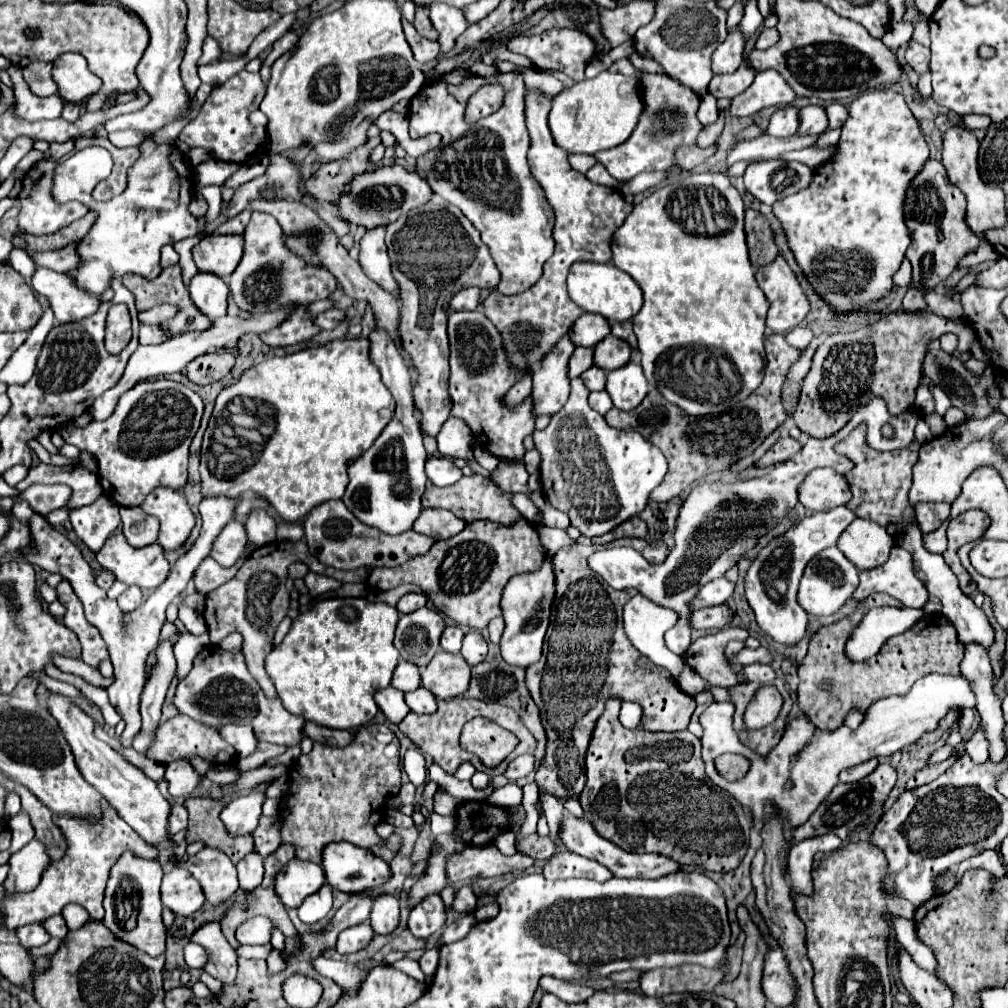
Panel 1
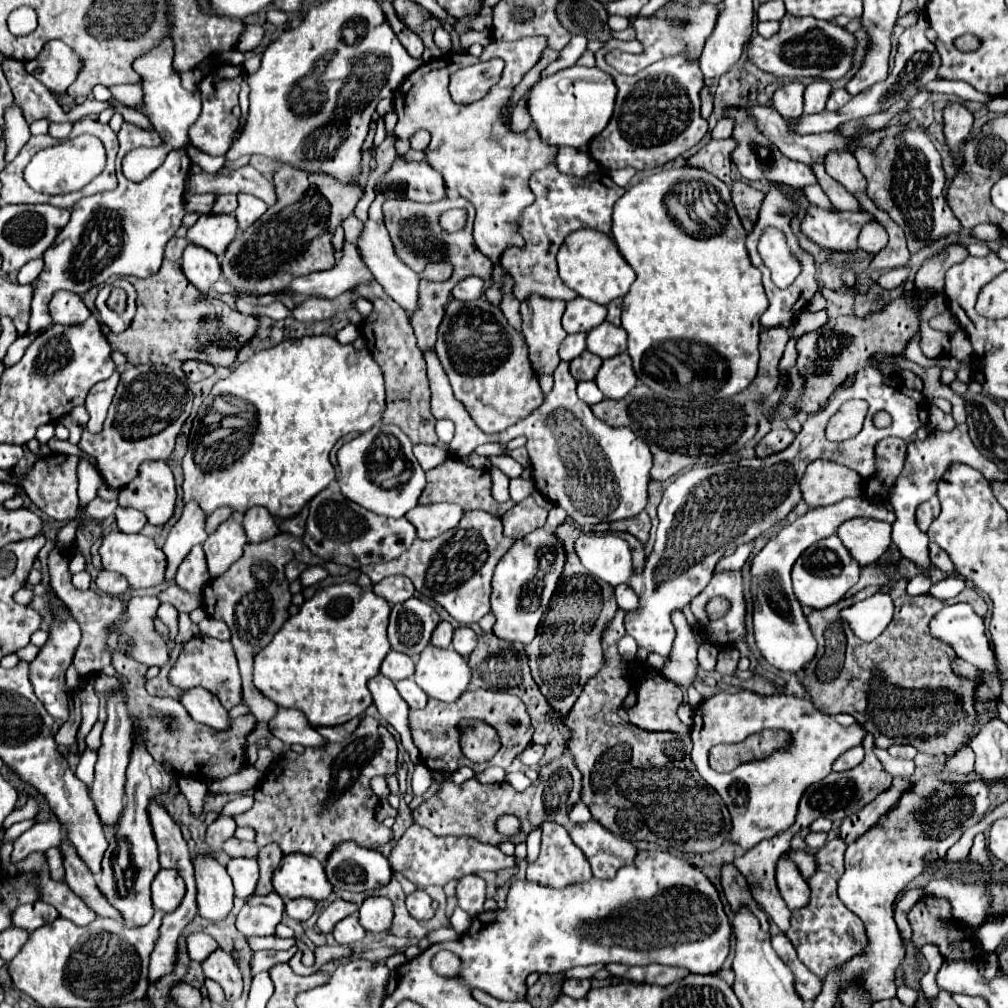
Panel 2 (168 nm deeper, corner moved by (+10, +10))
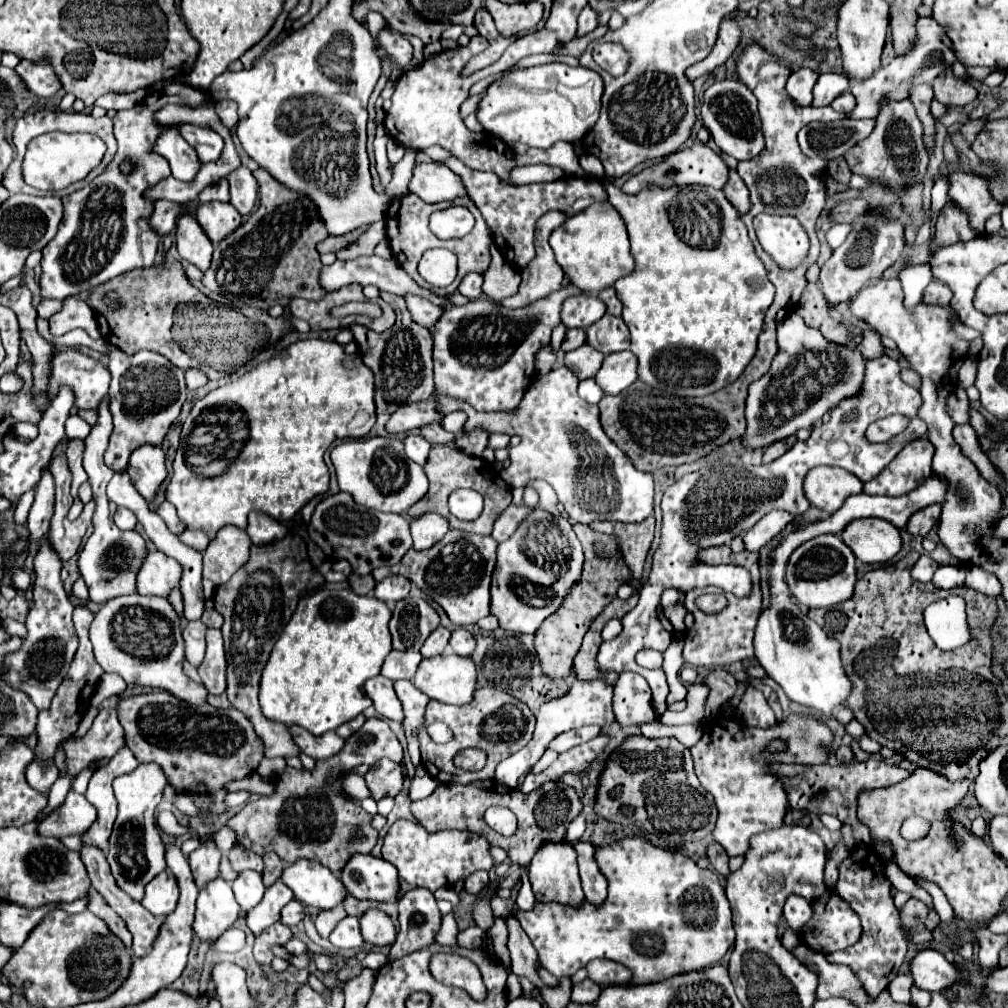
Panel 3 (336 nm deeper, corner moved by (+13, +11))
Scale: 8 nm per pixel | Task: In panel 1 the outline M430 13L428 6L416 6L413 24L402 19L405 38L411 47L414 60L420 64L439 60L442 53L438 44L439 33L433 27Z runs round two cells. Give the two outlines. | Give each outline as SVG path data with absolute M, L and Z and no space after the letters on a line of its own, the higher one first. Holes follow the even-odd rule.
M416 6L415 21L413 22L413 27L416 32L423 36L423 38L428 38L429 40L438 41L439 33L433 27L432 20L430 19L431 10L428 6Z
M402 19L402 26L405 38L411 47L412 55L414 55L414 60L420 64L431 62L432 60L439 60L442 49L438 41L423 38L423 36L420 36L416 32L413 25L405 19Z

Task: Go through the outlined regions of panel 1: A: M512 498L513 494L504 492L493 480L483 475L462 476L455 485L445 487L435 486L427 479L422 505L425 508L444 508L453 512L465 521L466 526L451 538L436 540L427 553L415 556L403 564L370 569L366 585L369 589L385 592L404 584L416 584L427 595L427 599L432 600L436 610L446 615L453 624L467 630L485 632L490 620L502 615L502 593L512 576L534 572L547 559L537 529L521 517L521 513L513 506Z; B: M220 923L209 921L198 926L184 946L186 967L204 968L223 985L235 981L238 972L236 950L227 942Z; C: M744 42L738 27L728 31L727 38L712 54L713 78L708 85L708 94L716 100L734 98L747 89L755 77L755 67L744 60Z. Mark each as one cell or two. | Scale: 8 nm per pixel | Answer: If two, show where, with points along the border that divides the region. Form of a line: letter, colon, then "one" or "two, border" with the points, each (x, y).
A: two, border (521, 518), (511, 523), (479, 519), (466, 524)
B: two, border (189, 941), (198, 943), (204, 949), (207, 956), (204, 967)
C: two, border (743, 59), (733, 72), (714, 74)

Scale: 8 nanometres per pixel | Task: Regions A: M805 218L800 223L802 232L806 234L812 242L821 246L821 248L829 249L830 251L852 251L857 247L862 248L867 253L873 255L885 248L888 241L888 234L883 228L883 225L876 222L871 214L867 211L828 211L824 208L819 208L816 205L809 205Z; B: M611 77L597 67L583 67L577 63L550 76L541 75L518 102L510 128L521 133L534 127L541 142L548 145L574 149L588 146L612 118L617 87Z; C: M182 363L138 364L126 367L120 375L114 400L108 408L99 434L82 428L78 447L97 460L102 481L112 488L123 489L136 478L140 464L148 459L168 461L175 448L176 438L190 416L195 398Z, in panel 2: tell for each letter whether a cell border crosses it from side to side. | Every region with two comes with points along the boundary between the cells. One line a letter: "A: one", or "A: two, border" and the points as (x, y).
A: two, border (873, 218), (861, 228), (857, 236), (858, 246)
B: two, border (526, 96), (525, 108), (532, 126)
C: one

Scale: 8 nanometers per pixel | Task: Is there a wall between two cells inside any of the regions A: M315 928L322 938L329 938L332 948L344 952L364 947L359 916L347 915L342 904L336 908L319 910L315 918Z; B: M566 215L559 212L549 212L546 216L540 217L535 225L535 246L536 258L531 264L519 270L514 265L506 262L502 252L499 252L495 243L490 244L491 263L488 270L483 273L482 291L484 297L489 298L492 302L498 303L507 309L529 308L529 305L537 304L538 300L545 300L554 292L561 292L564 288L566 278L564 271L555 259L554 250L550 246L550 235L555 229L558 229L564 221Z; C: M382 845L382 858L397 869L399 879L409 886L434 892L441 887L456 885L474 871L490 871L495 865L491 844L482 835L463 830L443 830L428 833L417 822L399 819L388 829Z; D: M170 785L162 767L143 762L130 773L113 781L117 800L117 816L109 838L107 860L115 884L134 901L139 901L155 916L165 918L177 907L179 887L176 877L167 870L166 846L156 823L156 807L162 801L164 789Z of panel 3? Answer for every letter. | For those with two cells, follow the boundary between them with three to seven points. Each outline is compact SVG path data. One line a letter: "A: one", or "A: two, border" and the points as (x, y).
A: two, border (347, 916), (332, 929), (328, 937)
B: two, border (520, 270), (520, 282), (517, 291), (501, 303)
C: one
D: two, border (166, 870), (162, 870), (144, 888), (141, 902)

